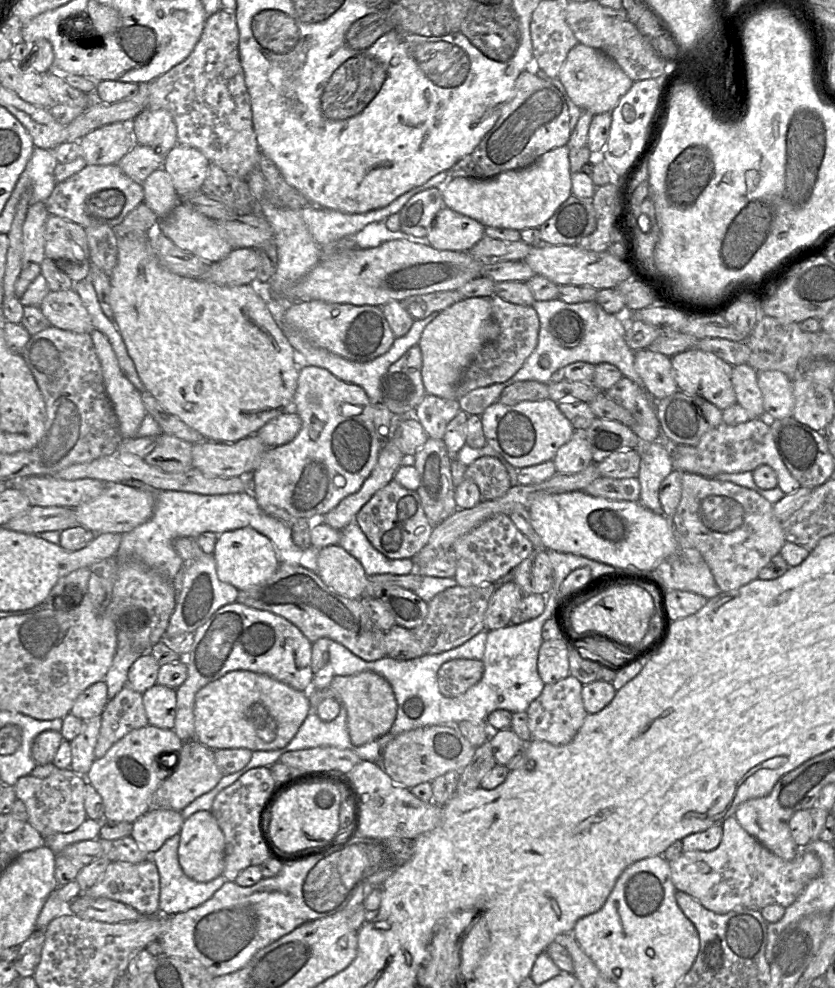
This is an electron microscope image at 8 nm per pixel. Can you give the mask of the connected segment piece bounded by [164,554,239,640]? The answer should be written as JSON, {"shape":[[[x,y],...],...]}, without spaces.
{"shape":[[[206,554],[186,563],[183,572],[182,588],[177,596],[176,606],[171,614],[164,640],[183,633],[194,633],[218,609],[237,602],[238,589],[222,582],[217,576],[216,562],[213,554]]]}

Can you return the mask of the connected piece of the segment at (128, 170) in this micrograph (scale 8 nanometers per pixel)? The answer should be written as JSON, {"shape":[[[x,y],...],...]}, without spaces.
{"shape":[[[135,144],[117,163],[125,175],[142,184],[155,170],[162,168],[165,154]]]}

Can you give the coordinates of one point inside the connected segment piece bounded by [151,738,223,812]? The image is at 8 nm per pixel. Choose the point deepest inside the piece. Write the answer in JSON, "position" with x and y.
{"position":[195,773]}

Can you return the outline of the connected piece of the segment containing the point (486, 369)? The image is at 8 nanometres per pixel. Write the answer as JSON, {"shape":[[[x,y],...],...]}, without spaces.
{"shape":[[[493,295],[491,310],[500,334],[495,340],[484,344],[468,365],[456,388],[456,399],[474,389],[507,381],[518,372],[537,346],[540,323],[533,306],[513,304]]]}

